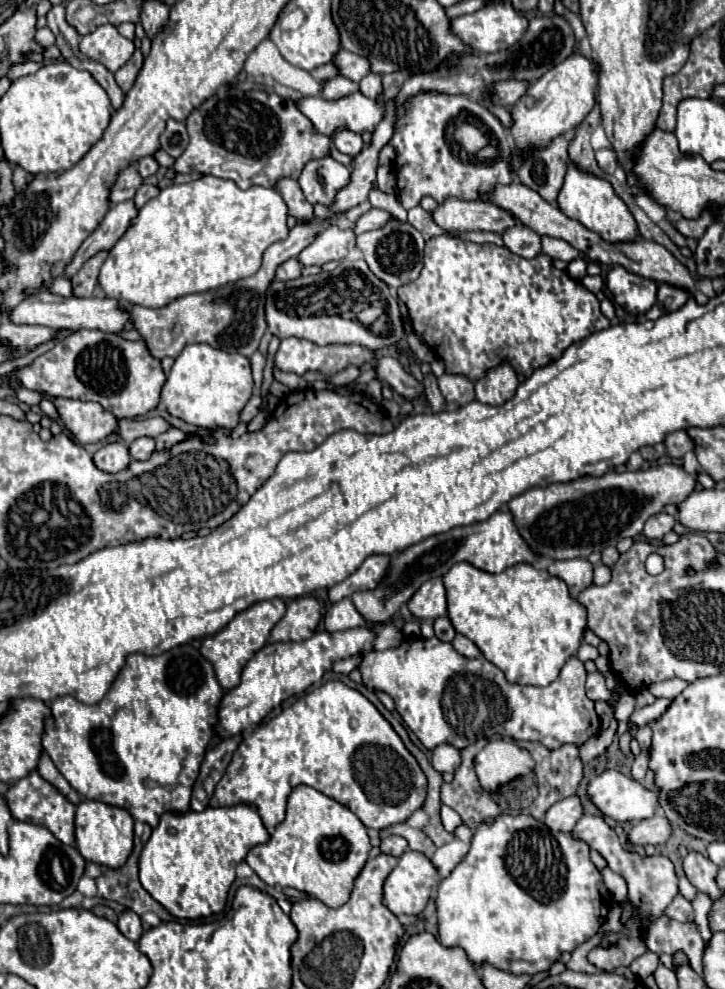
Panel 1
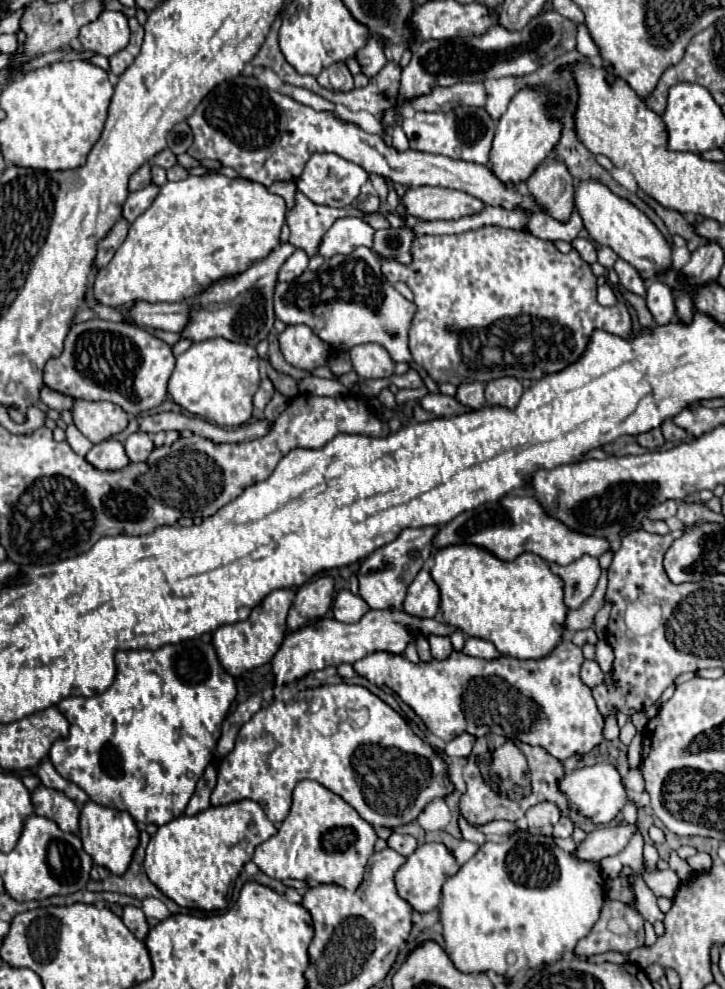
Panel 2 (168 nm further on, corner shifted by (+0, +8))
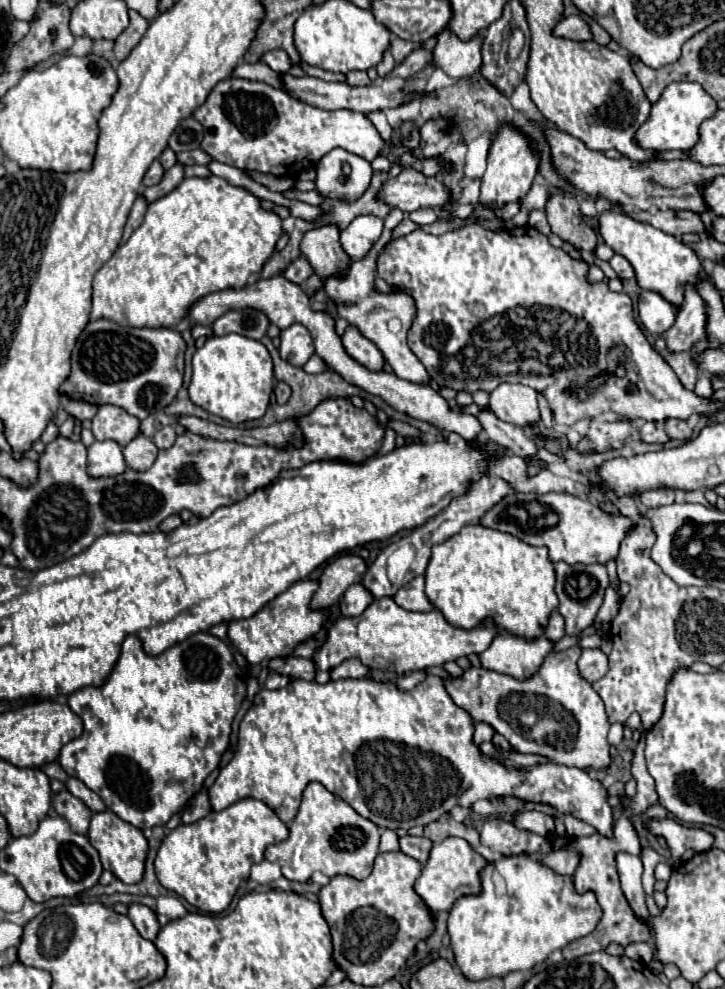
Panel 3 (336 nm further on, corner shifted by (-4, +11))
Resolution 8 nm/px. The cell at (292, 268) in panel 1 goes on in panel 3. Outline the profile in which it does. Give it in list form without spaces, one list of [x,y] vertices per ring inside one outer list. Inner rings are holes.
[[[300,256],[298,260],[294,260],[286,270],[284,270],[284,278],[288,278],[294,284],[302,284],[304,280],[308,280],[314,274],[314,270],[310,268],[308,260],[304,256]]]

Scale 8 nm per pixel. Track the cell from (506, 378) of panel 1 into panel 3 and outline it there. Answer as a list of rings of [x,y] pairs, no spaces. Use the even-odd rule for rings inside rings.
[[[500,384],[490,394],[490,408],[500,420],[520,428],[538,426],[540,420],[538,394],[524,384]]]

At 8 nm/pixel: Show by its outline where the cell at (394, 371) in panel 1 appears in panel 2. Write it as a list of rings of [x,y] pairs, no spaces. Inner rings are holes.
[[[358,345],[350,351],[354,371],[364,379],[388,379],[394,375],[394,361],[382,345]]]

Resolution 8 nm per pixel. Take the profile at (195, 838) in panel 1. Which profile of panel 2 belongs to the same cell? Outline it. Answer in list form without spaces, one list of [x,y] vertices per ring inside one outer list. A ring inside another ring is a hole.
[[[236,801],[230,805],[208,807],[198,815],[180,815],[158,827],[146,847],[144,869],[148,879],[174,903],[188,909],[226,909],[232,887],[254,849],[270,839],[276,827],[256,801]]]

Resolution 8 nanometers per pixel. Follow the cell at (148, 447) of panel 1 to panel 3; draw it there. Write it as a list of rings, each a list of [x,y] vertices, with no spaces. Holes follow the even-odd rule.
[[[140,434],[138,438],[134,438],[134,440],[124,448],[124,460],[126,460],[126,464],[128,464],[132,470],[138,470],[138,472],[148,470],[148,468],[154,464],[156,456],[158,456],[156,444],[154,444],[150,438],[142,436],[142,434]]]

